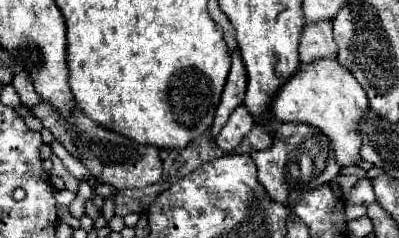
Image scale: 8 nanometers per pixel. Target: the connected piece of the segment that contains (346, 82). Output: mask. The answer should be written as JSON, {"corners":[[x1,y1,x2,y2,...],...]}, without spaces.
{"corners":[[320,58,310,64,302,62,300,70,274,94,268,110,276,122,302,122,324,132,334,146,340,166,354,166,360,160,360,134,356,128,364,118,364,110,368,110,368,98,356,78,336,58]]}

